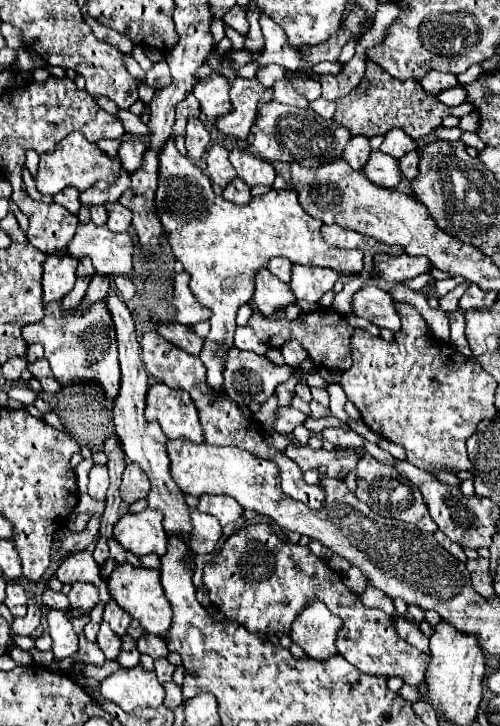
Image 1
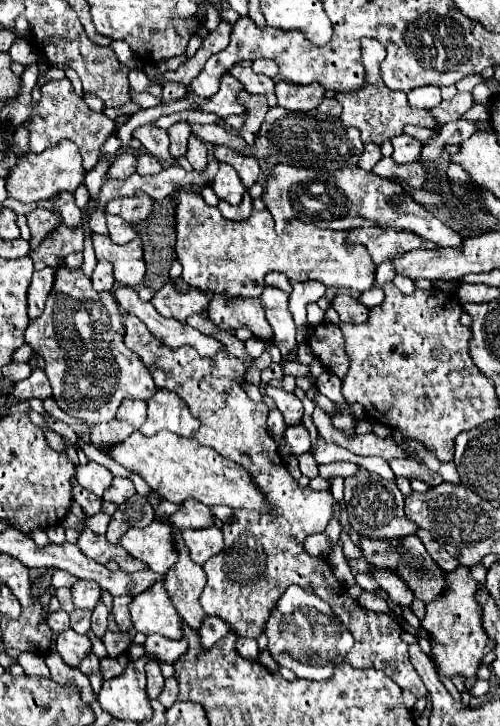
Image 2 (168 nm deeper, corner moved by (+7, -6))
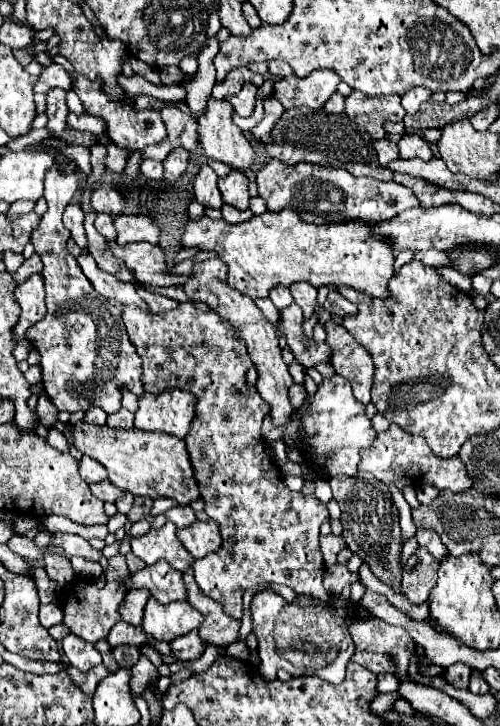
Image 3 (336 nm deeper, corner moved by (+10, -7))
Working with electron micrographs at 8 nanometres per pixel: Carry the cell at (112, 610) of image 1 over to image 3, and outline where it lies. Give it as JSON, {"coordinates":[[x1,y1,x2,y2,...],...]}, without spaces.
{"coordinates":[[131,590,121,606,119,606,119,614,121,614,121,620,133,624,133,626,141,626,141,618,143,618,143,606,149,598,149,592,147,590]]}

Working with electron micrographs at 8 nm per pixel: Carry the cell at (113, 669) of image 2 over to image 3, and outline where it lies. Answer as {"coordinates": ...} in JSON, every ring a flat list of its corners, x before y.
{"coordinates":[[99,664,99,666,95,666,93,670,89,670,89,672,81,672,81,670,75,670,75,668,69,668,67,670,67,674,71,676,71,680,81,688,81,692,83,694,89,694,89,696,93,696,95,694,95,688,97,688,97,684,109,674,109,670,105,668,105,664]]}

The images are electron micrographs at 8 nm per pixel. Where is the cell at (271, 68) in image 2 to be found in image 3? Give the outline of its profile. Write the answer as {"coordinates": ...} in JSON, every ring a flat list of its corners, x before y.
{"coordinates":[[271,60,271,62,267,62,267,66,269,66,269,74,279,76,279,78,285,78,285,76,293,74,293,70,289,68,289,64,285,64,281,60]]}

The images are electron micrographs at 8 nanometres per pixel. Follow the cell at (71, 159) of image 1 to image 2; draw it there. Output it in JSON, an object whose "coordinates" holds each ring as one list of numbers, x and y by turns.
{"coordinates":[[62,141,60,145,46,149,42,153,24,153,18,157,16,165,8,169,6,175,6,191,8,197,20,201,20,203,32,203,54,197,58,191,74,193,76,187,84,181,84,167,82,157,78,153,78,147,72,145,72,141]]}

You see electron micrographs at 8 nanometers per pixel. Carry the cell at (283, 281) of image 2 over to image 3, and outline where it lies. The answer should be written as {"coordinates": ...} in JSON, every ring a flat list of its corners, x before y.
{"coordinates":[[275,286,275,288,269,292,269,298,271,298,271,302,273,302,279,310,283,310,285,306,289,306,289,304,293,302,293,296,291,296,289,288,285,288,285,286]]}

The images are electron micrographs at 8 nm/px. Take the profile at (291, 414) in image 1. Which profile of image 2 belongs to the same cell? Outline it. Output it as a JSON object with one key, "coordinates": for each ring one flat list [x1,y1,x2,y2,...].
{"coordinates":[[268,385,266,387,266,395,270,395,276,401,276,407,282,411,282,415,284,415,288,425,296,425,296,423,302,421,302,415,304,415,302,401,294,393,288,393,284,389]]}

